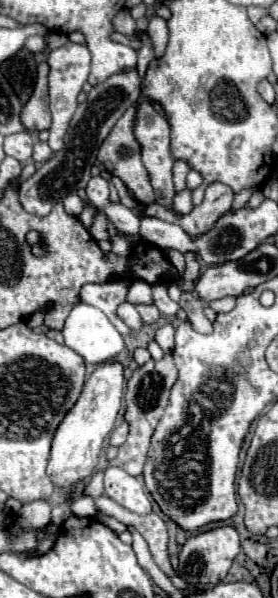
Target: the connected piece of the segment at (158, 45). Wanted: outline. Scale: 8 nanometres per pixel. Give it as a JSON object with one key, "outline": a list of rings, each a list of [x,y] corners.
{"outline":[[[153,17],[149,21],[149,27],[147,27],[147,33],[153,41],[153,47],[155,47],[155,59],[161,59],[163,53],[165,53],[165,47],[167,47],[167,21],[161,19],[161,17]]]}

